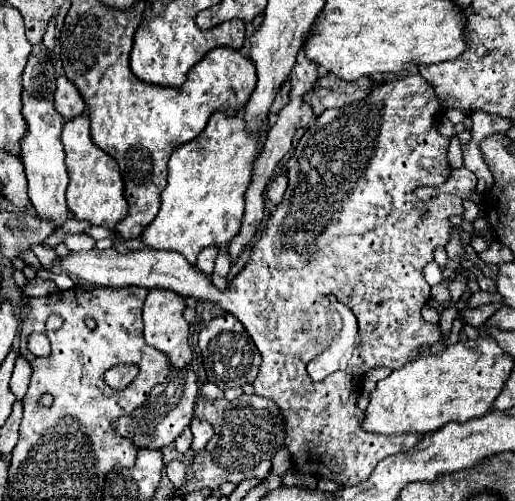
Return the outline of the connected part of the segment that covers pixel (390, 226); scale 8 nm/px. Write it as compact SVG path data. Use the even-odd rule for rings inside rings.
M415 73L377 85L365 99L345 107L327 109L319 115L299 139L293 157L287 161L289 187L283 201L275 207L275 217L269 217L247 267L227 285L225 291L217 291L201 271L193 269L183 255L173 251L139 249L121 255L115 249L91 249L63 257L63 269L73 281L77 279L99 287L137 285L145 289L169 289L179 295L219 303L223 311L235 315L243 323L263 357L253 387L257 395L275 401L281 409L285 419L285 441L281 447L287 447L293 467L299 473L317 479L331 479L345 485L363 483L381 459L409 451L423 439L423 435L385 437L365 431L361 427L365 413L357 409L357 397L361 393L363 371L383 365L399 369L413 359L411 353L415 347L433 345L441 339L439 325L427 323L421 317L421 307L429 301L431 291L423 279L423 267L433 261L433 251L437 247L447 245L453 231L449 217L463 213L463 201L461 197L447 193L439 193L429 201L415 197L417 187L439 187L451 175L447 163L447 147L451 139L443 137L435 127L435 119L441 111L441 99L435 95L433 85ZM421 211L427 211L429 215L421 217ZM328 295L338 297L339 302L353 311L361 341L353 355L357 361L351 365L349 373L331 375L325 381L313 381L307 373L307 363L327 345L327 341L333 339L329 337Z

